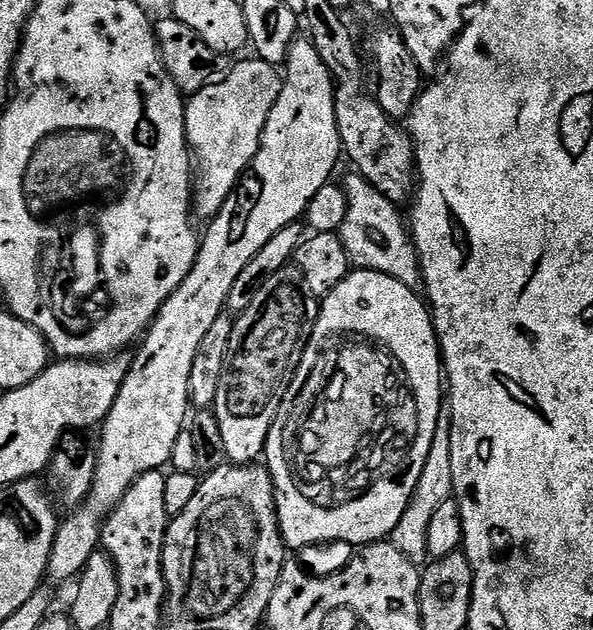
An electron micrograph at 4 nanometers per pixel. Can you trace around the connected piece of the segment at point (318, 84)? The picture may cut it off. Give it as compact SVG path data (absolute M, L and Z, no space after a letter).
M297 39L291 45L291 50L285 62L285 72L281 77L283 86L277 95L277 103L273 103L273 111L269 111L269 119L265 123L265 131L261 135L259 150L253 162L253 174L259 180L259 198L246 209L236 199L229 199L221 207L216 217L210 218L207 234L202 234L199 243L199 254L185 279L169 295L169 299L159 309L154 321L150 322L143 346L139 349L135 361L130 362L127 378L109 411L109 415L101 423L103 438L97 448L95 463L95 480L91 483L91 491L83 498L82 505L74 510L71 518L60 520L59 530L55 533L53 547L47 564L47 577L55 581L67 581L78 578L89 559L100 548L103 539L103 523L107 516L121 503L121 499L129 491L129 487L141 475L162 470L170 462L173 443L177 443L177 435L189 421L189 371L193 371L193 359L201 347L201 339L209 332L209 327L224 316L225 306L229 299L229 291L233 291L233 283L241 271L245 271L245 263L277 235L285 227L296 224L306 214L309 203L321 187L332 180L331 172L335 169L339 157L341 161L341 146L337 131L337 115L335 114L335 82L331 80L325 63L321 63L321 55L317 55L317 47L309 39Z

